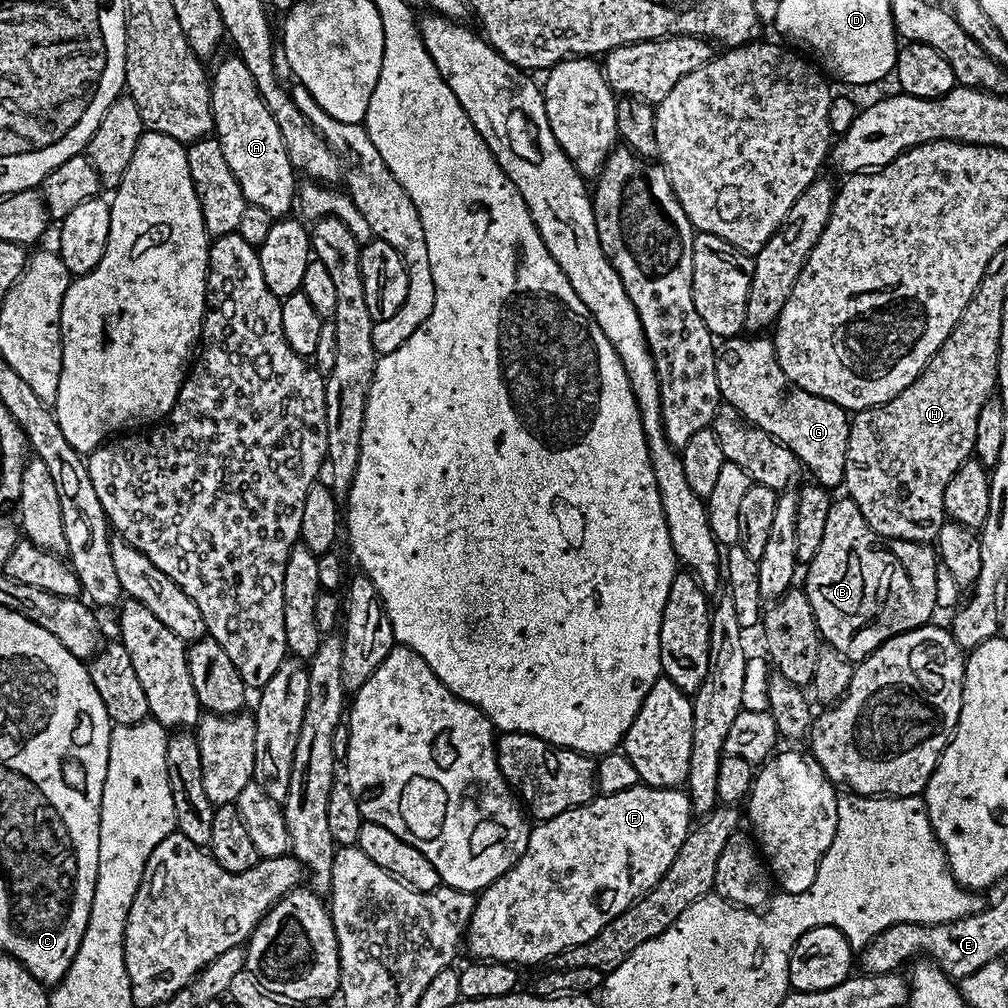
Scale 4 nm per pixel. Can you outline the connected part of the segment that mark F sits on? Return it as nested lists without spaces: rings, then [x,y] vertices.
[[[642,783],[630,790],[622,790],[618,794],[597,795],[588,804],[566,810],[549,820],[539,821],[535,825],[536,828],[533,827],[529,831],[526,850],[518,857],[516,864],[506,874],[499,876],[489,888],[483,889],[476,896],[476,909],[472,911],[466,933],[466,952],[472,955],[469,957],[476,960],[497,960],[503,964],[521,966],[520,964],[540,964],[543,960],[550,959],[551,956],[559,957],[567,948],[572,948],[576,944],[590,942],[590,938],[594,938],[598,934],[598,930],[602,930],[602,926],[606,926],[611,920],[618,918],[618,914],[622,914],[622,910],[626,910],[639,896],[649,892],[660,881],[662,874],[666,874],[666,870],[670,870],[670,862],[674,862],[674,858],[678,854],[682,842],[688,837],[693,824],[694,813],[687,791],[681,790],[679,787],[650,788],[647,784]]]

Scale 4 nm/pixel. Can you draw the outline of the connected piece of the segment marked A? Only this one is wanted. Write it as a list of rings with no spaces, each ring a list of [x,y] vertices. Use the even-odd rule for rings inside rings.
[[[229,54],[217,66],[216,73],[211,73],[210,87],[214,135],[220,141],[230,170],[234,170],[234,178],[238,178],[238,186],[242,186],[244,199],[254,206],[262,206],[273,218],[287,217],[298,196],[298,173],[292,167],[290,154],[286,154],[282,130],[278,130],[274,114],[262,102],[254,77],[246,70],[246,62]]]

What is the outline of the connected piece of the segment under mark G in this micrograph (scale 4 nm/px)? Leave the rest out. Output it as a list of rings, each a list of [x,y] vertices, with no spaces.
[[[741,334],[727,337],[716,349],[716,377],[721,401],[754,426],[766,430],[766,434],[786,445],[800,460],[807,475],[808,472],[812,475],[809,477],[815,483],[829,490],[835,490],[836,487],[839,489],[843,485],[846,474],[846,446],[850,438],[849,413],[842,406],[792,384],[790,378],[786,378],[782,366],[778,366],[775,343],[767,335]]]

